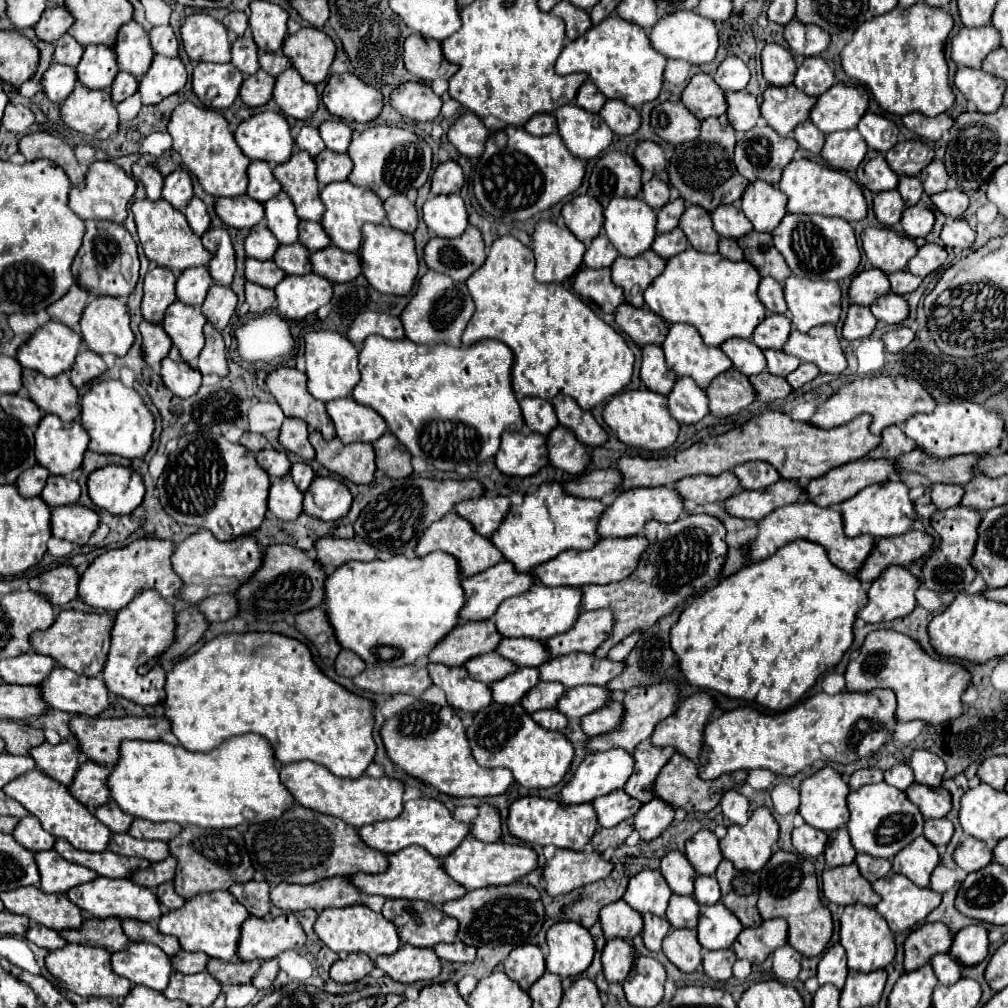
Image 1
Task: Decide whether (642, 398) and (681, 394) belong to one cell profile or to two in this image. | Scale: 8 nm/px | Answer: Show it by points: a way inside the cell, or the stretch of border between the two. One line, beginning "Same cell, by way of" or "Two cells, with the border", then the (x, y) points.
Two cells, with the border (668, 396), (668, 407), (670, 410), (670, 415), (672, 415), (672, 417), (681, 424)

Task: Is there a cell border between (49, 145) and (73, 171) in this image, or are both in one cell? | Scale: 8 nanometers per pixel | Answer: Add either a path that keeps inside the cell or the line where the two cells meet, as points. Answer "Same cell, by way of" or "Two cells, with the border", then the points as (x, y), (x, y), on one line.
Same cell, by way of (64, 155)

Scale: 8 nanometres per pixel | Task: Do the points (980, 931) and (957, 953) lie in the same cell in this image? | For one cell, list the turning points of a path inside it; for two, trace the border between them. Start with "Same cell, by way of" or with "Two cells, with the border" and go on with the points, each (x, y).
Same cell, by way of (968, 953)

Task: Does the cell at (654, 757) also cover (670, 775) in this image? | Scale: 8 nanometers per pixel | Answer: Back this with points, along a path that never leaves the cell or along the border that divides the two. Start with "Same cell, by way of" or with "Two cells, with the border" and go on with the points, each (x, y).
Two cells, with the border (655, 796), (652, 789), (656, 777), (675, 752)

